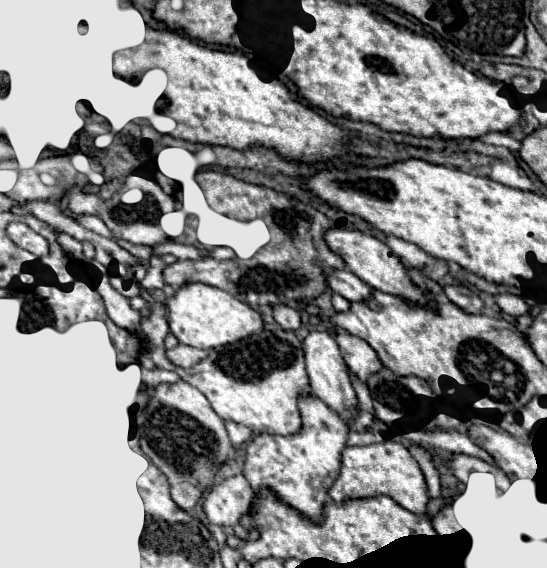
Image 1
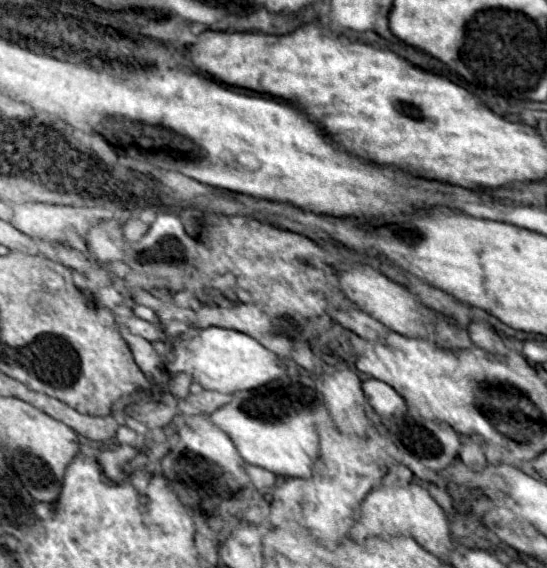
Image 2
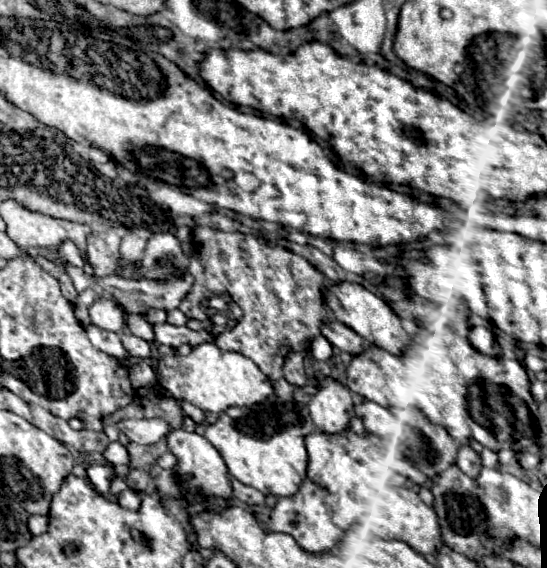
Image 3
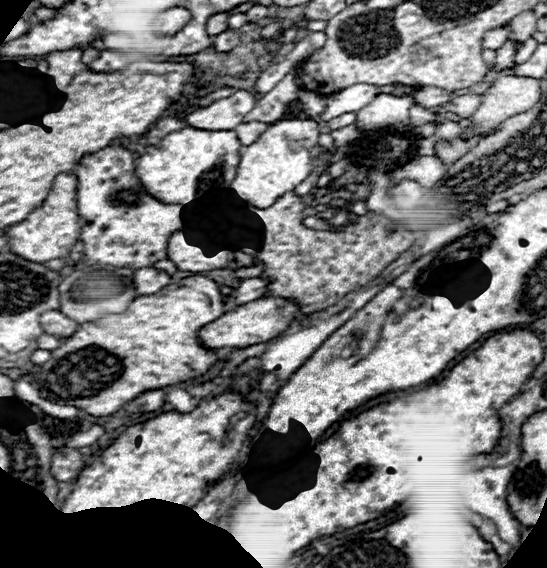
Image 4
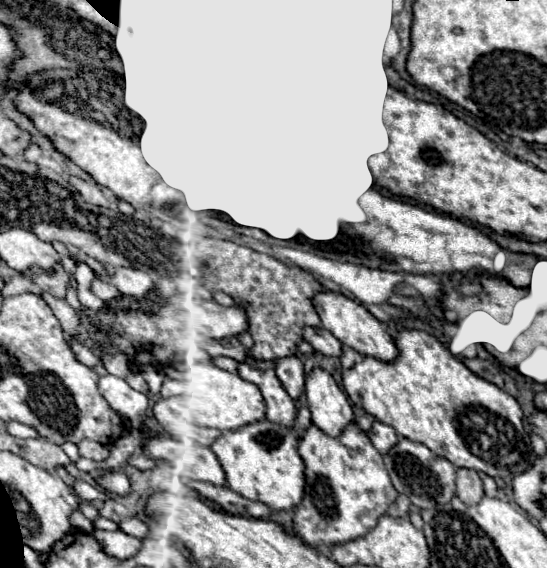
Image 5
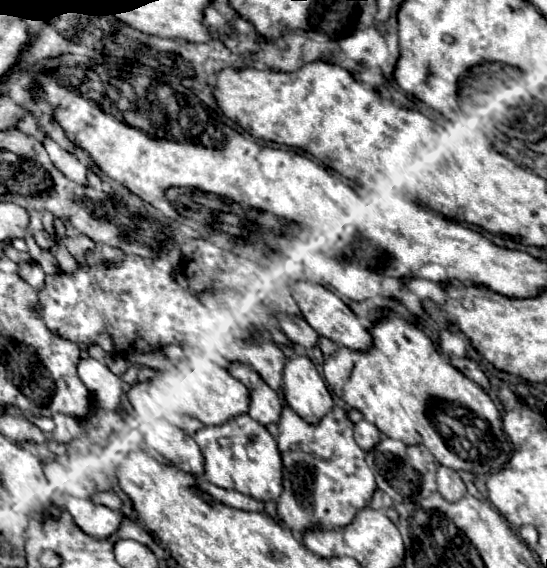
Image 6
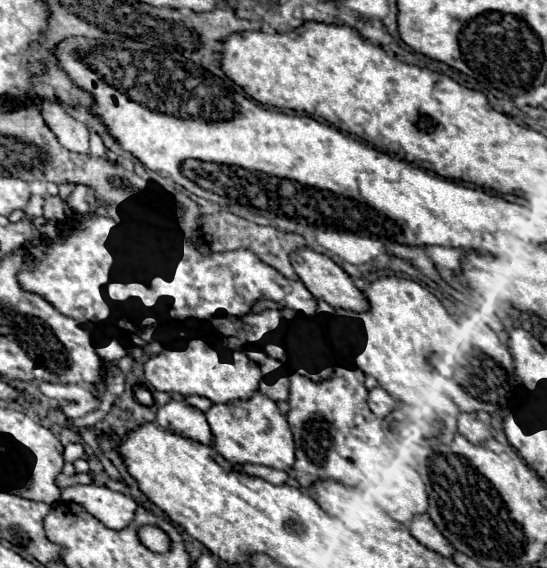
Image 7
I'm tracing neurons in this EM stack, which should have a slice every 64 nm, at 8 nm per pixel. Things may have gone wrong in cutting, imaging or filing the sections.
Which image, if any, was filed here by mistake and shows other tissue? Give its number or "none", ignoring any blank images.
none

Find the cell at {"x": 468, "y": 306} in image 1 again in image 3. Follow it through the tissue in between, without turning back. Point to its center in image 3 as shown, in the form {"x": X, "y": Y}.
{"x": 480, "y": 338}

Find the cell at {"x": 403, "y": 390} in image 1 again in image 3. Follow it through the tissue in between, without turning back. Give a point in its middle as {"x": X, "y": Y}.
{"x": 430, "y": 448}

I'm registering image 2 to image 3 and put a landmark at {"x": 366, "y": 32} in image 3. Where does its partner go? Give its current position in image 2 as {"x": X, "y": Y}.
{"x": 363, "y": 10}

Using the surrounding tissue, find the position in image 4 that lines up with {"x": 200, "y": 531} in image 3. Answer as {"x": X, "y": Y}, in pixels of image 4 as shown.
{"x": 151, "y": 72}

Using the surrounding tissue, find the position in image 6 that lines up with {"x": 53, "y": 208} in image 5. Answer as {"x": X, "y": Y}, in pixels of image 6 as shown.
{"x": 38, "y": 185}

